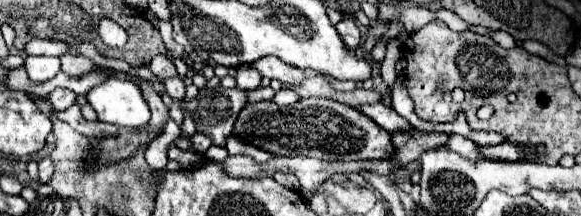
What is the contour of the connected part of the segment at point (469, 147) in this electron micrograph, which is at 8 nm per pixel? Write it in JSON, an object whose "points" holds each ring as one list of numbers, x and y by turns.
{"points":[[449,133,449,141,447,141,447,151,455,151,457,155,465,157,465,159,471,159,471,161,479,161,479,159,487,159,483,153,481,153,481,147,471,141,469,137,463,137,463,135,457,135,457,133]]}

